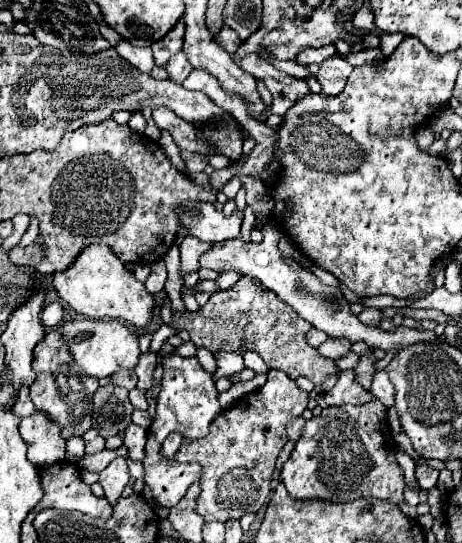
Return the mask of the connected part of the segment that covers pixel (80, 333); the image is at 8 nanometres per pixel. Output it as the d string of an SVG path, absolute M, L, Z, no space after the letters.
M74 319L58 325L58 331L68 341L68 349L72 359L80 365L80 369L94 379L110 377L122 369L134 369L140 357L138 335L130 331L128 325L120 321L90 321L90 319Z

